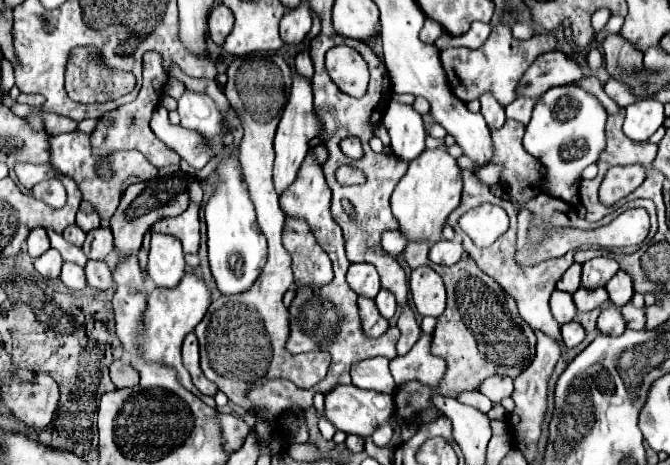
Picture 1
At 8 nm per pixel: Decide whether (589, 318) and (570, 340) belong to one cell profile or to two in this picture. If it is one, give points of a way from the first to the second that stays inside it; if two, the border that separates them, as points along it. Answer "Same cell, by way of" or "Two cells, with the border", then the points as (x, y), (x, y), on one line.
Two cells, with the border (576, 320), (579, 323), (581, 323), (581, 325), (586, 329), (586, 333)

